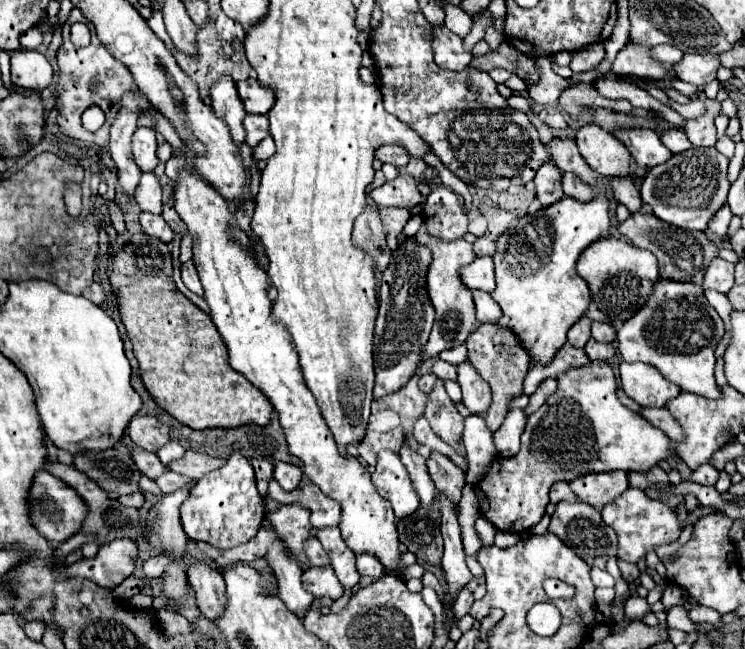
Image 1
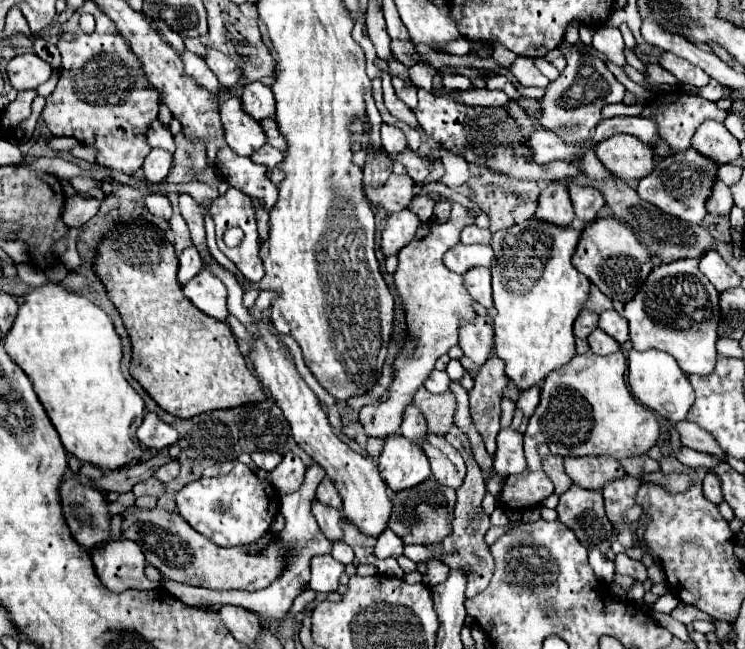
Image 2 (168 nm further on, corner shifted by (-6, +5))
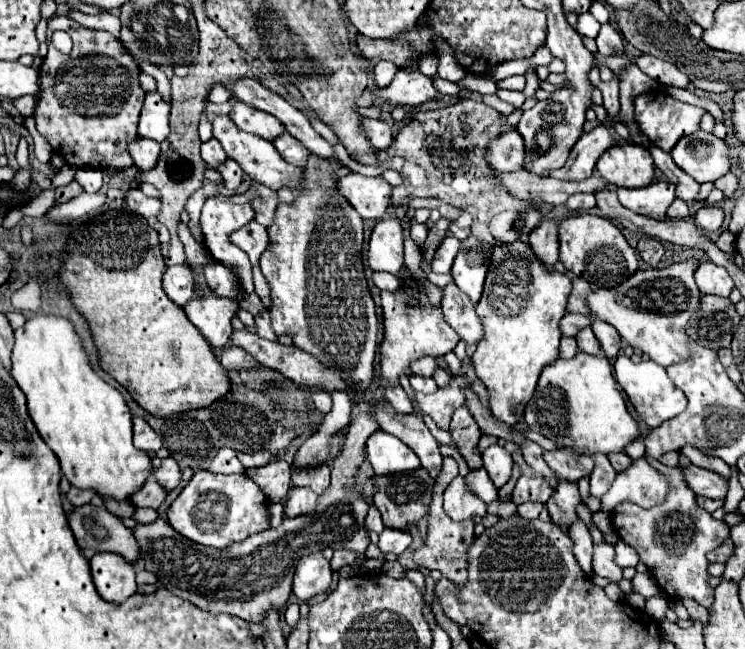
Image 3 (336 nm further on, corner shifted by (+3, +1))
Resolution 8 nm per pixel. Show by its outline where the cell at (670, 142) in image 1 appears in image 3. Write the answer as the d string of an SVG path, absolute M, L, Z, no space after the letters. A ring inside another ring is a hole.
M648 91L648 93L642 93L642 95L638 95L634 99L634 119L636 119L636 123L640 125L642 133L654 145L658 145L660 149L664 149L666 153L670 153L674 149L674 145L682 137L692 135L694 131L700 131L700 121L702 121L704 115L706 115L704 109L688 105L688 103L682 103L682 101L674 99L674 97L658 93L658 91Z

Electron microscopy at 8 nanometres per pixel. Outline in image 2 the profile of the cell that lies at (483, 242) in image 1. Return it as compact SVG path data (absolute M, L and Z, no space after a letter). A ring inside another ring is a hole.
M469 225L463 227L461 231L461 243L471 245L471 243L489 243L491 241L491 231L489 229L481 229L477 225Z

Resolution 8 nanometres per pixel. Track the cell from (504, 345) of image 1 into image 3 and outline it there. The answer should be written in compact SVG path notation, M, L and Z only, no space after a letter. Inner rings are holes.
M466 403L454 411L452 421L450 421L450 433L452 433L452 439L456 441L456 445L460 447L460 453L464 455L468 467L470 469L482 467L482 455L478 451L478 441L482 435L480 435L480 427L474 421L472 413L468 411Z

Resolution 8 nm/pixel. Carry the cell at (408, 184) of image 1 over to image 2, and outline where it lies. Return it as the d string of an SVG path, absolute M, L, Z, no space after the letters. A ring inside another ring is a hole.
M391 173L389 179L385 181L385 185L381 185L377 189L365 187L365 197L371 205L379 205L387 213L395 213L395 211L407 209L409 201L415 197L413 189L415 189L413 179L407 173L403 173L403 175Z

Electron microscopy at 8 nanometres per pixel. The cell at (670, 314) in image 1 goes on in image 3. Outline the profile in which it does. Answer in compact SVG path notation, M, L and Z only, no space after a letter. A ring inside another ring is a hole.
M688 257L664 269L636 271L626 283L614 289L594 289L588 295L590 311L610 323L622 339L634 349L648 355L662 367L670 367L692 357L690 337L686 333L688 321L700 311L700 289L694 281L694 271L700 257Z

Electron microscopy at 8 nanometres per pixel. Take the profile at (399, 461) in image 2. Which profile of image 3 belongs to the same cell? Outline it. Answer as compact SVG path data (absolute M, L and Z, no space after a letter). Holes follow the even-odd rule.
M376 431L366 443L366 455L374 469L374 475L392 475L420 469L420 459L414 451L390 433Z

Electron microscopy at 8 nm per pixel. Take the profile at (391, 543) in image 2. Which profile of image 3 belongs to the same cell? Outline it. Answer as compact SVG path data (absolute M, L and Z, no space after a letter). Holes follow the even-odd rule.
M384 529L378 535L378 549L382 553L394 553L400 555L410 543L410 535L408 531L392 531L392 529Z

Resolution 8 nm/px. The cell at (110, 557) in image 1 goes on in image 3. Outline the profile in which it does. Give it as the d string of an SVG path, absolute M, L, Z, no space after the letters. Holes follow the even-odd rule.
M96 553L90 559L92 579L102 599L112 603L122 603L136 593L136 571L122 555L116 553Z

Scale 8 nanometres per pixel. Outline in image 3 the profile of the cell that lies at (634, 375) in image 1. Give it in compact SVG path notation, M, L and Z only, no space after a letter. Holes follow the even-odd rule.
M618 355L614 363L614 375L620 387L626 391L630 403L638 411L638 415L654 429L660 427L664 421L672 419L674 415L680 415L686 409L686 395L670 381L666 375L666 369L660 367L658 363L652 363L650 359L644 359L640 363L634 363L626 355Z

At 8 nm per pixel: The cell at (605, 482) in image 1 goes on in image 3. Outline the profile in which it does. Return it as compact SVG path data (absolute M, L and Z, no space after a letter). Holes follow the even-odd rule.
M572 449L544 451L544 461L562 481L568 483L578 483L582 477L588 477L594 469L594 459L590 455L574 453Z

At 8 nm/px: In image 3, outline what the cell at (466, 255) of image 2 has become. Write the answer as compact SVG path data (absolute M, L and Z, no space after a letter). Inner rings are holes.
M446 237L440 243L440 247L436 249L436 255L432 259L432 271L434 273L450 273L458 251L460 251L460 241L456 237Z

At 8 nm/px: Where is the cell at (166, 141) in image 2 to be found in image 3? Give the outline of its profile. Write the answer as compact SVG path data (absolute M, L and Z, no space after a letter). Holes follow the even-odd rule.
M148 93L144 99L138 135L142 139L154 139L162 143L168 137L168 113L170 105L164 103L164 99L158 93Z

